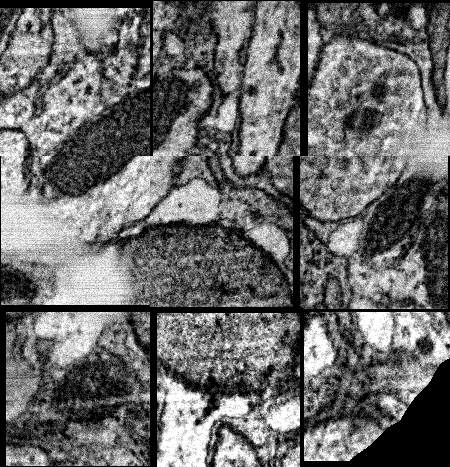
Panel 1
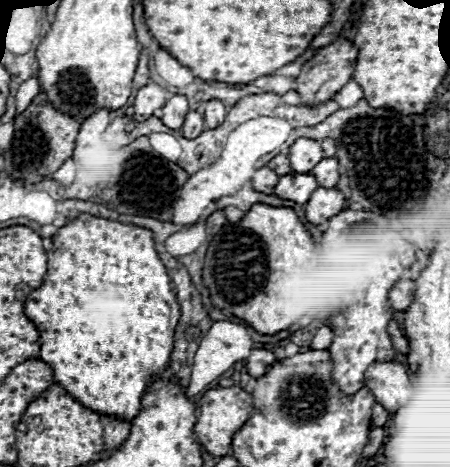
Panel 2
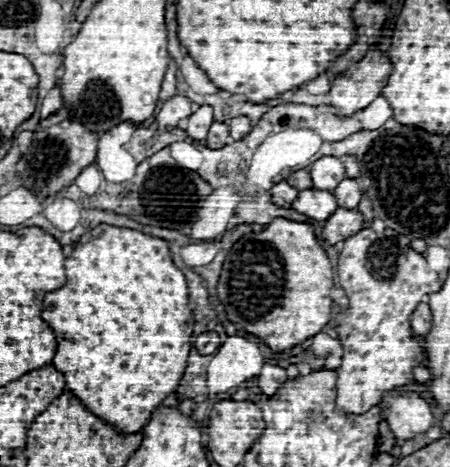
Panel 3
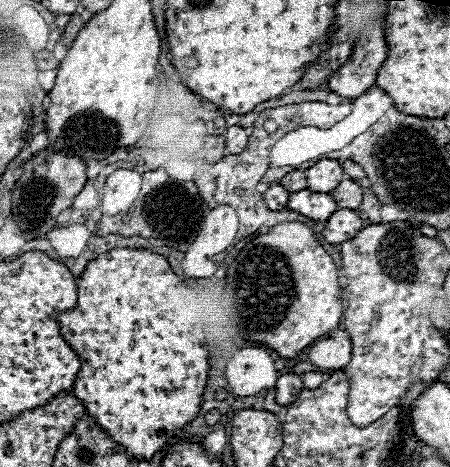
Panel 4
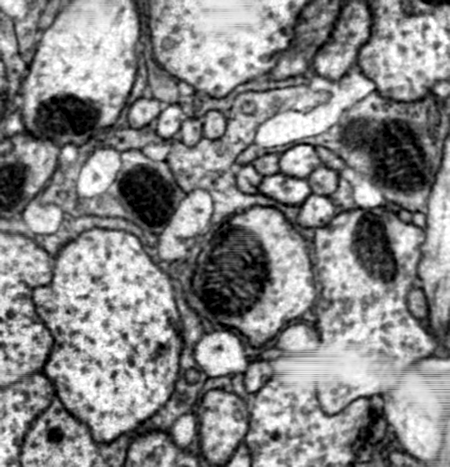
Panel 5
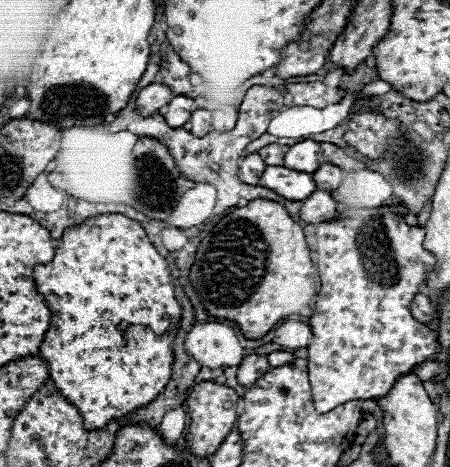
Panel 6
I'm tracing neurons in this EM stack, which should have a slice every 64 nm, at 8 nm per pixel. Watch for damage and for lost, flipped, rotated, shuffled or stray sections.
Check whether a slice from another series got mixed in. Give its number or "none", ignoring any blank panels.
1

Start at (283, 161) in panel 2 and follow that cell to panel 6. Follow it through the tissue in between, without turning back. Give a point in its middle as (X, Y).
(274, 155)

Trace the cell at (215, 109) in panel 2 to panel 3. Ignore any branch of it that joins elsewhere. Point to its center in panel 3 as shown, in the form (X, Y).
(241, 126)

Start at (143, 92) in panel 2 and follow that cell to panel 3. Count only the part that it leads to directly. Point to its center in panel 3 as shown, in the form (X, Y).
(177, 108)

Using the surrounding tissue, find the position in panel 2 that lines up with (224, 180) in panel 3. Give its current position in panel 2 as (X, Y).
(201, 168)

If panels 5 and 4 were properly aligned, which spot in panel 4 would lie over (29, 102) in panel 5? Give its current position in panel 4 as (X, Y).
(51, 126)

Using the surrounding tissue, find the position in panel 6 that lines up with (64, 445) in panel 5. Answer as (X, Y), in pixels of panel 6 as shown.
(53, 424)

